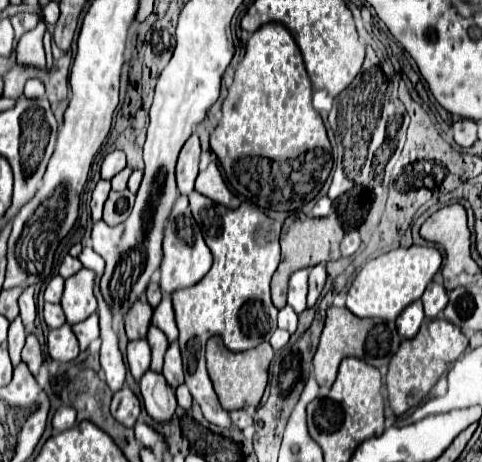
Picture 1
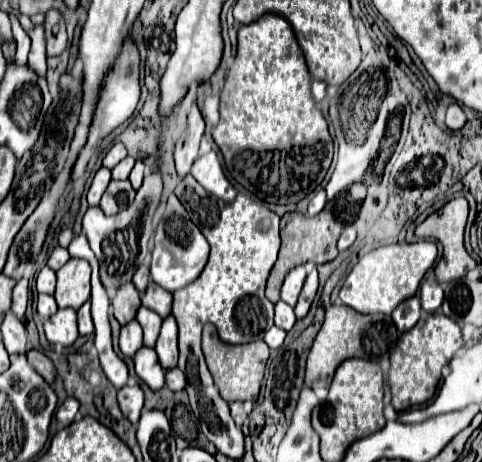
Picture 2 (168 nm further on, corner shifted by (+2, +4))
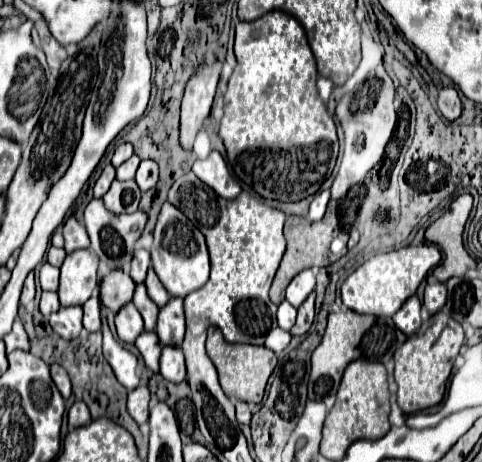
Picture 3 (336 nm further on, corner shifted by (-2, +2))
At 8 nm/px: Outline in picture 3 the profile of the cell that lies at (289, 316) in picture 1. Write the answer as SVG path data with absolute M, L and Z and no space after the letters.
M282 302L280 306L278 306L278 326L282 328L282 330L290 330L292 326L294 326L294 322L296 322L296 308L290 304L290 302Z

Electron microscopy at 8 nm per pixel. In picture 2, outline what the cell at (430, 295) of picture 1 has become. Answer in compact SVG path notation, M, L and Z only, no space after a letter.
M436 278L424 280L424 284L420 286L422 310L426 310L426 312L436 312L436 310L440 308L442 300L444 300L444 292L442 292L442 286L436 282Z

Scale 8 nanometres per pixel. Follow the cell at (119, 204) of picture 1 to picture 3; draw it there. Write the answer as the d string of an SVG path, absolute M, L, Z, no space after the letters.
M114 180L110 190L104 194L104 204L110 212L114 214L130 214L138 210L138 202L140 202L140 188L134 180Z

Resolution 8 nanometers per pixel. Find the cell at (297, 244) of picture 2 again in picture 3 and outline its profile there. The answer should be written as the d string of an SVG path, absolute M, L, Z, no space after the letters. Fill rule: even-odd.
M330 200L328 204L328 210L324 214L324 218L320 222L310 222L302 216L288 216L286 220L286 226L284 226L284 236L286 236L286 242L288 242L288 248L286 248L286 254L280 262L280 268L276 272L276 278L272 282L272 288L270 288L270 300L274 304L280 304L284 300L284 290L286 286L290 284L290 280L306 270L306 268L324 268L324 266L330 266L332 262L336 262L340 256L346 254L346 242L348 242L348 234L344 234L340 230L340 222L338 222L338 210L336 210L336 202ZM334 240L340 240L340 252L334 254L332 250L332 244Z

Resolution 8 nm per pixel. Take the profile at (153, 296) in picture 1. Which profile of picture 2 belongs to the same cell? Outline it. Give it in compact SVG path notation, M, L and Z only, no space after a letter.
M148 262L136 270L136 274L134 274L134 280L132 280L132 282L134 282L134 286L138 288L138 292L140 292L140 294L144 294L144 292L146 292L148 282L150 282L150 266L148 266Z

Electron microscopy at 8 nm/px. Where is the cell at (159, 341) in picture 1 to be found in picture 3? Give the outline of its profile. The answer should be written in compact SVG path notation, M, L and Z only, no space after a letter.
M136 284L136 292L134 292L132 302L136 304L138 312L144 318L144 328L154 330L156 328L156 318L158 318L158 306L148 298L144 284Z

